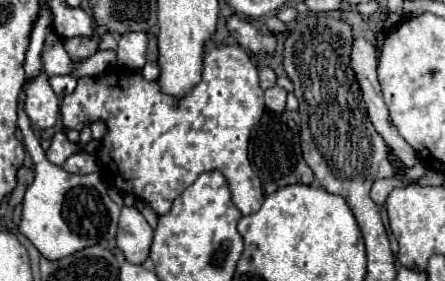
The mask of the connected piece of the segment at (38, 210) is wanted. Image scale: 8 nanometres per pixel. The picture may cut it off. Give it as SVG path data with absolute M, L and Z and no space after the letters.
M25 88L19 92L19 130L23 134L23 142L31 160L35 164L35 180L25 192L23 200L23 214L19 222L19 234L23 234L43 258L61 260L63 256L75 254L93 244L105 246L117 234L117 222L121 206L115 204L109 194L107 186L99 172L93 174L67 174L61 166L55 166L47 160L39 140L31 130L31 122L25 114Z

